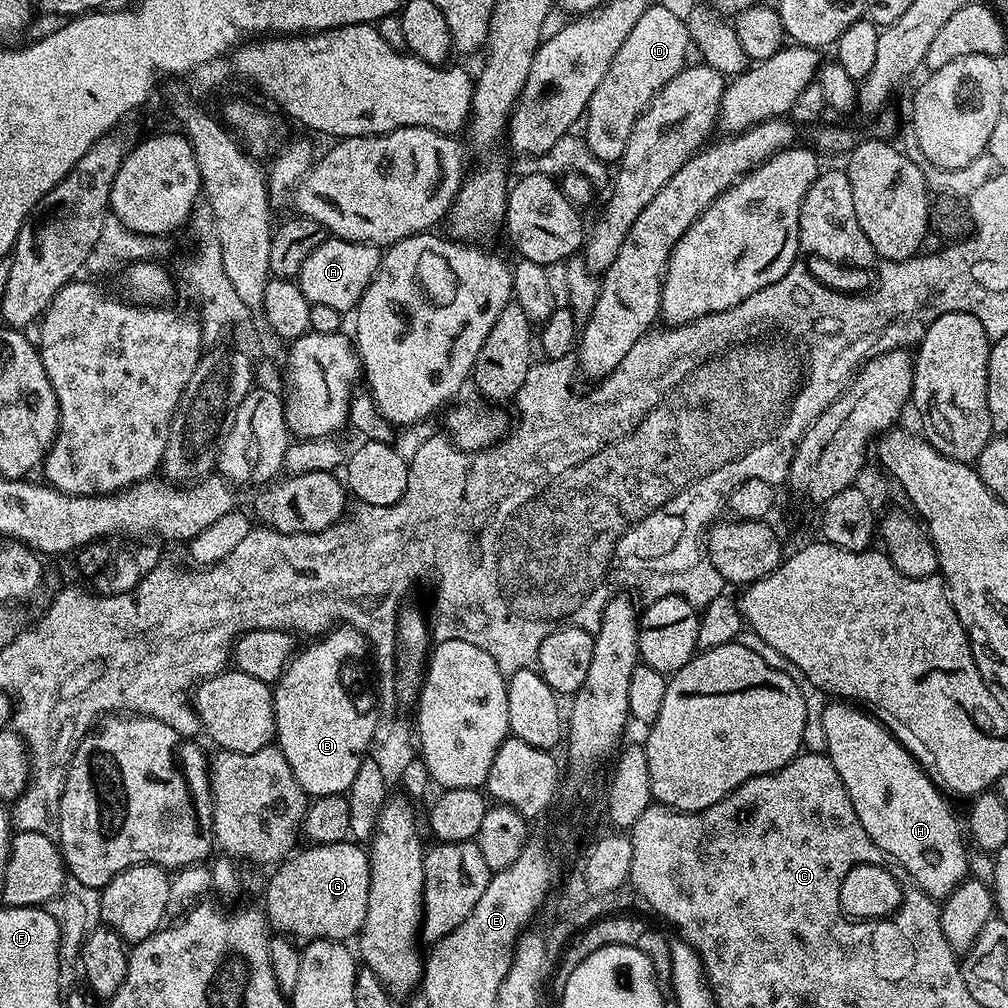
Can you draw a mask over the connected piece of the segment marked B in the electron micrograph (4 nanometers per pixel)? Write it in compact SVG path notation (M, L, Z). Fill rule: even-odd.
M337 626L321 635L317 644L301 647L288 663L280 679L272 688L276 739L280 753L286 758L298 786L309 798L318 796L343 796L349 791L358 768L373 747L376 726L374 688L368 685L370 676L370 645L358 629Z

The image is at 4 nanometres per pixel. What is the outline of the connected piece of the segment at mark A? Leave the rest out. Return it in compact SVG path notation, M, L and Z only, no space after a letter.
M326 238L320 243L318 250L314 250L314 254L310 254L306 262L302 262L302 270L298 277L302 294L306 294L311 305L334 306L334 310L338 310L341 314L351 313L362 298L366 286L370 286L380 265L381 255L381 249L374 244Z

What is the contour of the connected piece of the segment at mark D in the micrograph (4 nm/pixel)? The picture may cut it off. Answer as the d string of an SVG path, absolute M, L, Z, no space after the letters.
M654 2L646 14L638 18L634 30L626 34L626 42L618 46L618 54L614 54L610 70L606 70L602 82L598 82L598 90L594 90L588 103L582 137L599 160L619 161L622 150L626 150L626 138L630 138L630 130L634 130L634 122L638 122L641 114L648 109L658 90L662 90L670 78L686 67L688 52L690 41L685 17L660 2Z

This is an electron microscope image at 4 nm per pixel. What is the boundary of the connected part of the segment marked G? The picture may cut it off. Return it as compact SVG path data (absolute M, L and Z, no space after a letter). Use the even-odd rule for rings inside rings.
M351 839L305 849L305 852L297 851L273 871L277 872L264 888L262 911L277 933L297 941L351 941L351 936L353 939L366 922L366 902L370 902L367 851Z

